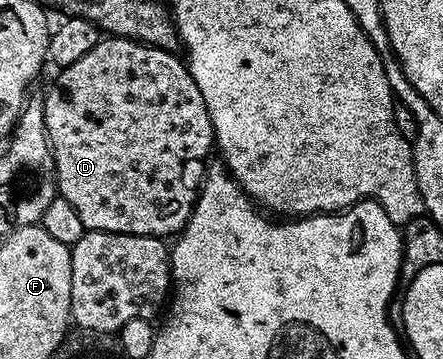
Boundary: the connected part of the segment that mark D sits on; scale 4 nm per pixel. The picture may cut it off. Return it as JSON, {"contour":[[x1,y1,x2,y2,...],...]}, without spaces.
{"contour":[[103,37,87,53,87,57,79,57,75,65,67,65,56,72,57,80,43,95,45,104,45,132,49,138,49,148,55,161,57,174,57,194,60,198,71,201,75,213,79,213,79,221,83,221,86,231,110,231,111,233,127,233,128,235,155,235,158,237,176,236,185,222,191,217,193,206,201,184,207,174,210,162,209,150,215,147,213,126,207,105,203,101,203,93,199,93,199,85,195,85,195,77,191,77,188,66,176,59,173,51,165,51,162,47,152,47,149,43,138,43,136,39,120,37]]}

